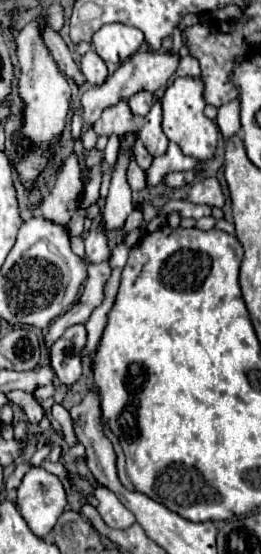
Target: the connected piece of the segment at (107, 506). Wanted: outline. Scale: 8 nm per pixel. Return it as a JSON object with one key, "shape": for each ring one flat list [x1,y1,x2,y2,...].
{"shape":[[99,486,95,490,95,498,99,500,99,506,97,506,97,512,99,516,105,520,107,526,111,528,119,528,119,530,125,530,129,528,133,522,135,522,135,516,131,510,127,510,119,498,107,490,105,486]]}

